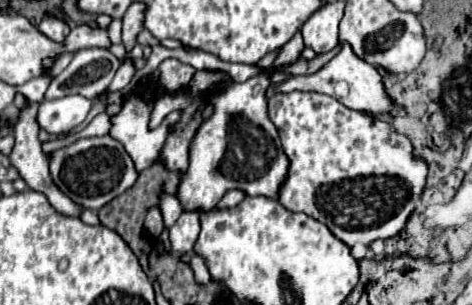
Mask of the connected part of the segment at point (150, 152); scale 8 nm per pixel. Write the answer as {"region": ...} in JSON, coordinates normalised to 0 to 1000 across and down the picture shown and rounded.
{"region":[[[273,311],[273,318],[265,325],[265,338],[261,338],[256,370],[244,377],[244,384],[235,384],[239,416],[235,416],[231,443],[235,443],[239,456],[248,456],[248,462],[265,482],[265,495],[278,508],[278,521],[282,521],[290,561],[303,561],[303,554],[320,548],[320,541],[337,521],[341,482],[345,482],[350,449],[354,449],[354,423],[358,423],[358,410],[375,403],[375,390],[379,390],[379,364],[367,364],[367,370],[345,397],[341,416],[333,416],[333,423],[320,430],[320,423],[311,416],[311,403],[316,403],[316,377],[320,377],[324,338],[328,338],[324,325],[320,325],[320,331],[303,331],[294,311]]]}

